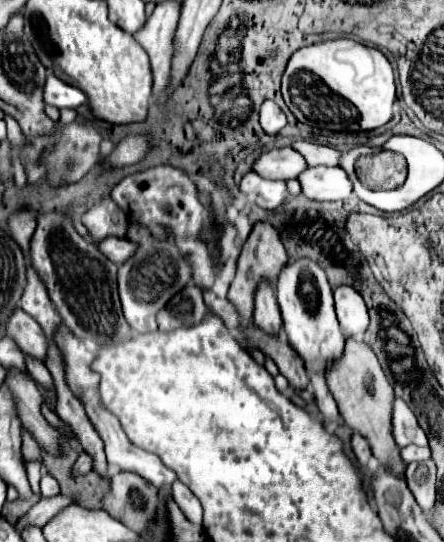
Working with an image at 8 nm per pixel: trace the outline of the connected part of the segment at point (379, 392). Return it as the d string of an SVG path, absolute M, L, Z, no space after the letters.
M353 339L347 341L343 357L327 371L327 385L339 405L339 413L345 419L345 425L359 431L371 445L373 455L381 465L393 469L395 473L405 471L405 463L397 453L397 445L391 435L391 403L393 403L393 387L389 385L375 353Z

